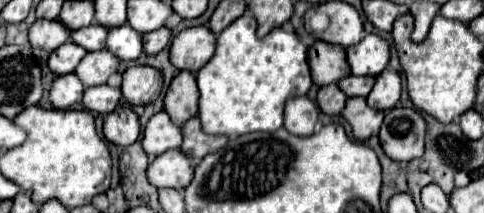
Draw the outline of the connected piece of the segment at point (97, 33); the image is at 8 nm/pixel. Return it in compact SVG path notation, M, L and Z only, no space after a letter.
M90 24L88 28L78 28L70 34L70 40L82 48L86 48L88 52L94 50L102 50L106 46L106 34L108 30L102 28L100 24Z

